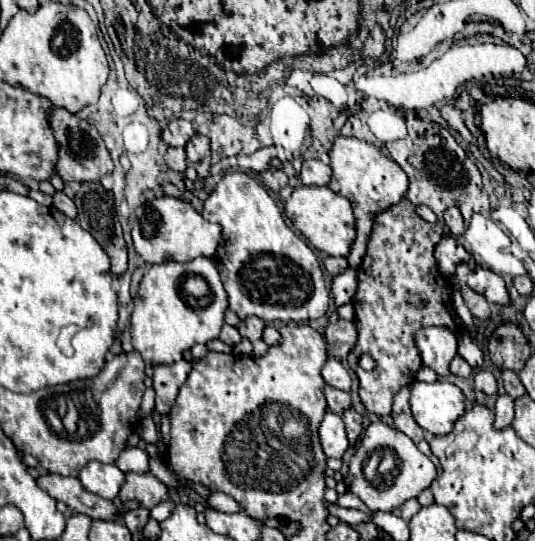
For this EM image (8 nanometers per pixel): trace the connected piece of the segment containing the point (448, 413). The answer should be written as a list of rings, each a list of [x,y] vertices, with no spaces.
[[[413,382],[411,388],[411,410],[413,410],[413,418],[415,422],[431,432],[431,434],[449,434],[453,430],[453,424],[465,414],[467,410],[467,400],[463,396],[463,392],[451,384],[451,382]]]

